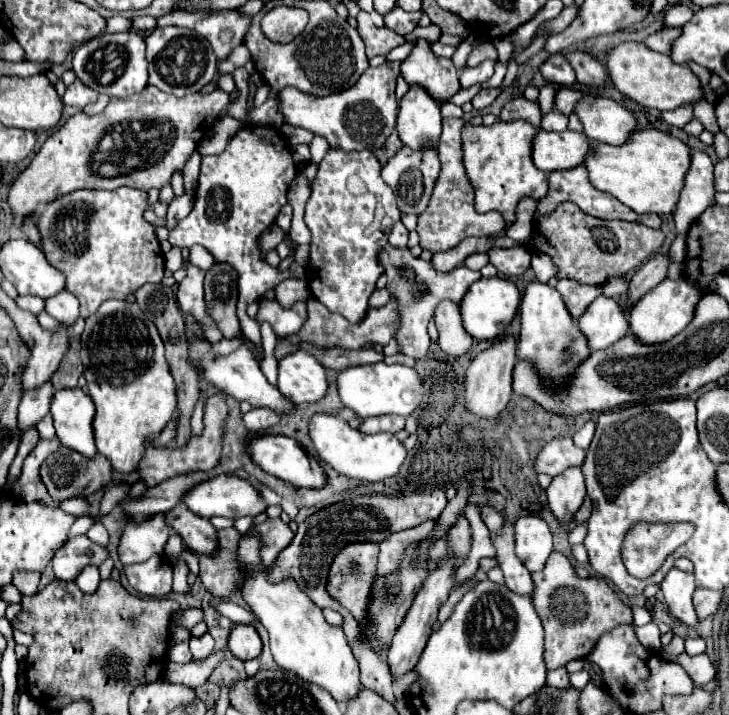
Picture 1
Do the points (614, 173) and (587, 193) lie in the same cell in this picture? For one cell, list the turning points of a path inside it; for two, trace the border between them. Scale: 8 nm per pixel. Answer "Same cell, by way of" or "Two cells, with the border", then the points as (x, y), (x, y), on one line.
Two cells, with the border (584, 164), (590, 183), (596, 189), (604, 191), (604, 193), (611, 193), (618, 201), (621, 201), (621, 204), (633, 209)

